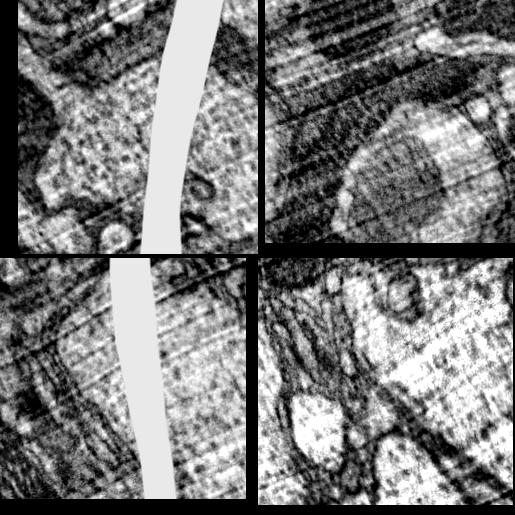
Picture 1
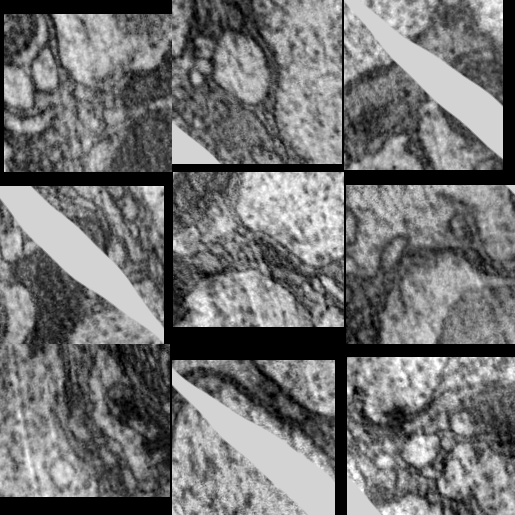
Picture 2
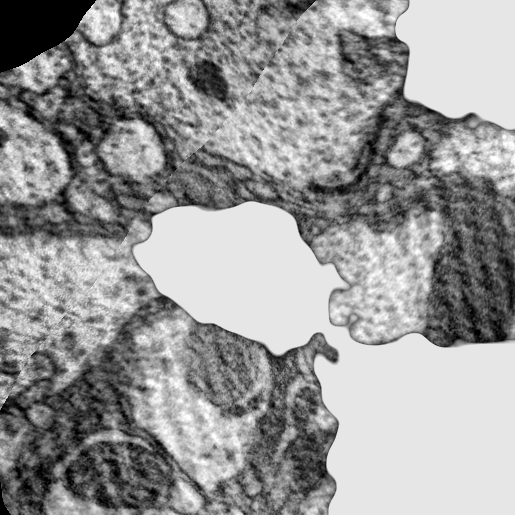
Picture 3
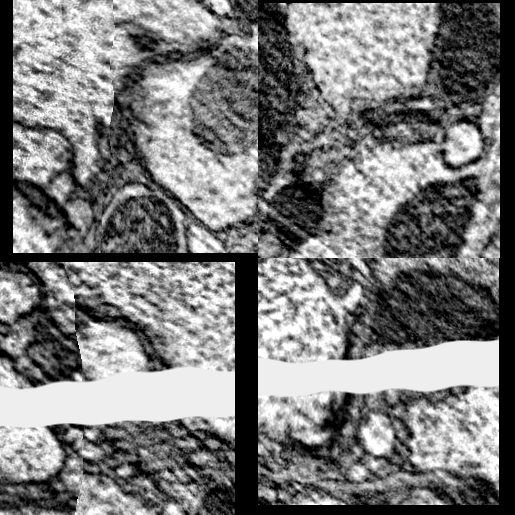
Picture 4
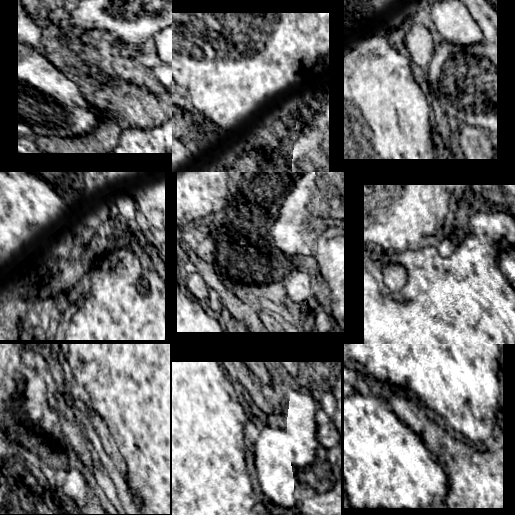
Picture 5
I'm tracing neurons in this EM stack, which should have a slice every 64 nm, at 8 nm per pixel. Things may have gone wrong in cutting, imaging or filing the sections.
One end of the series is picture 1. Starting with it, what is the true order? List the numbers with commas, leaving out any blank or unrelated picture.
1, 5, 2, 4, 3

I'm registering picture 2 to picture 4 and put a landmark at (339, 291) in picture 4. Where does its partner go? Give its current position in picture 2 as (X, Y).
(459, 362)

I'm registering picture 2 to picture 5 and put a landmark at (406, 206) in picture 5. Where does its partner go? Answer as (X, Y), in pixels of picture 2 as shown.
(439, 296)

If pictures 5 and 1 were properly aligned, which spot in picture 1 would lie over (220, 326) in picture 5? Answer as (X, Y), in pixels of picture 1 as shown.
(262, 330)

